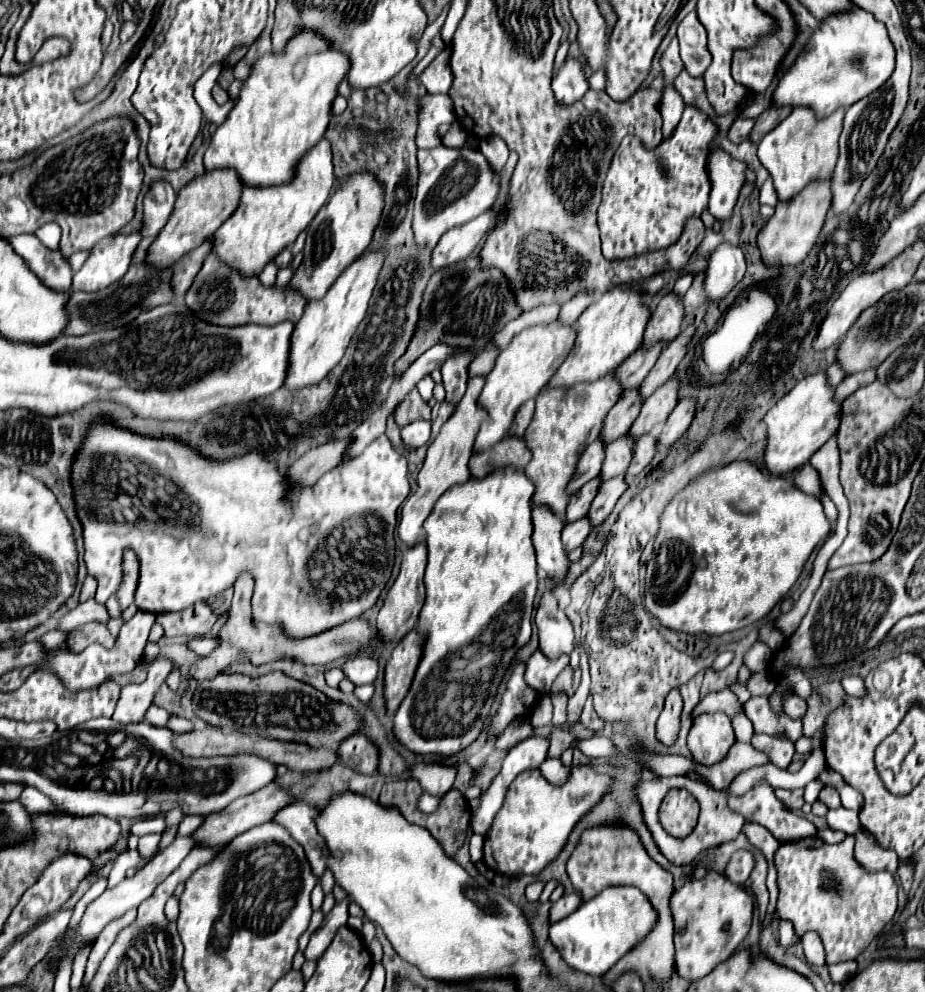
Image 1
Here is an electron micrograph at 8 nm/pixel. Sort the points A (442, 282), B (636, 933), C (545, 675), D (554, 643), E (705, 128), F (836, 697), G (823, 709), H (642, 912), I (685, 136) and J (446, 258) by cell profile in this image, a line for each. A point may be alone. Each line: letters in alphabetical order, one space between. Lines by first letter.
A
B H
C
D
E I
F G
J

